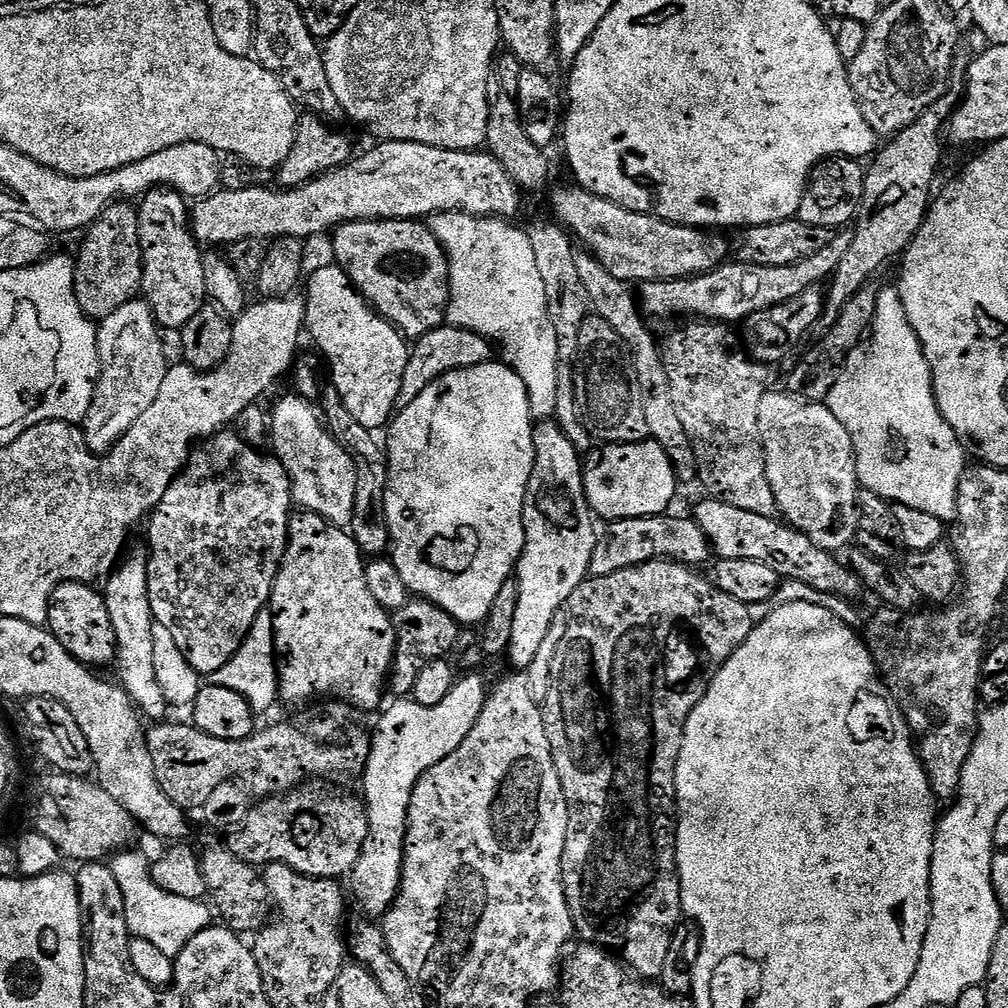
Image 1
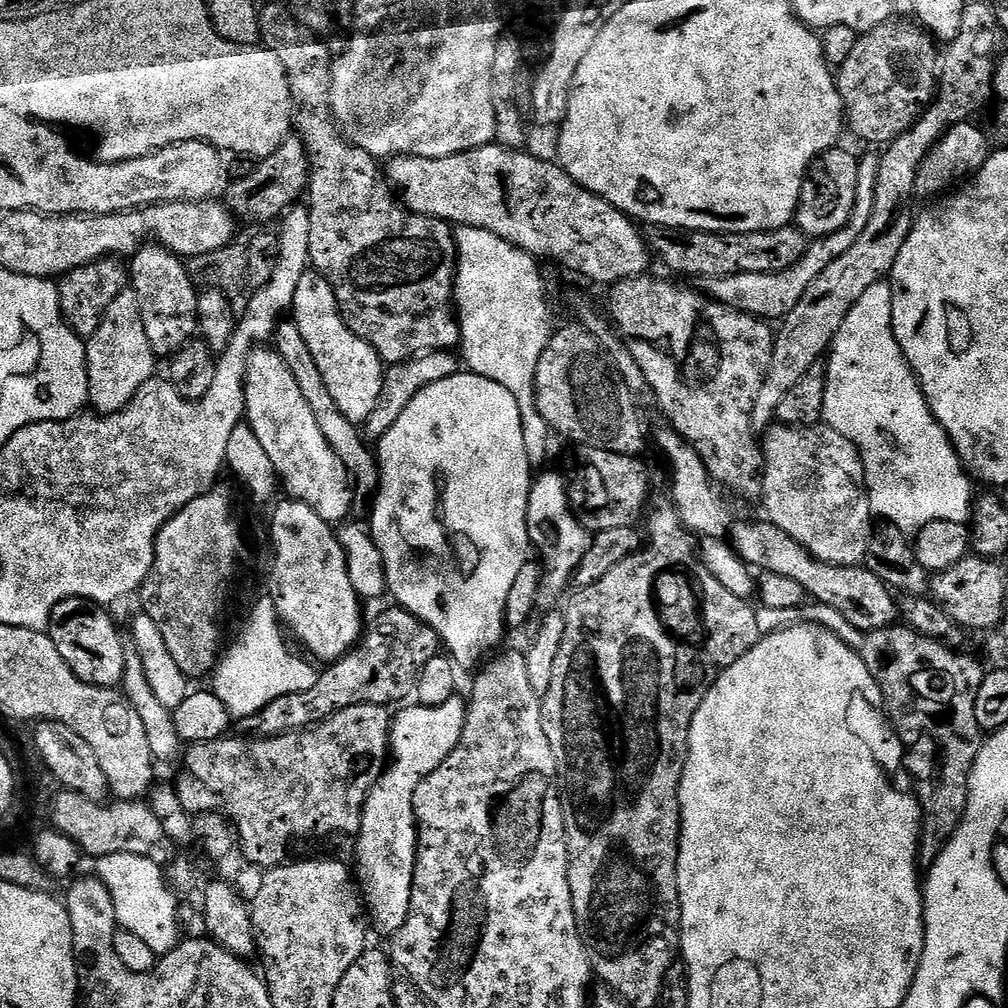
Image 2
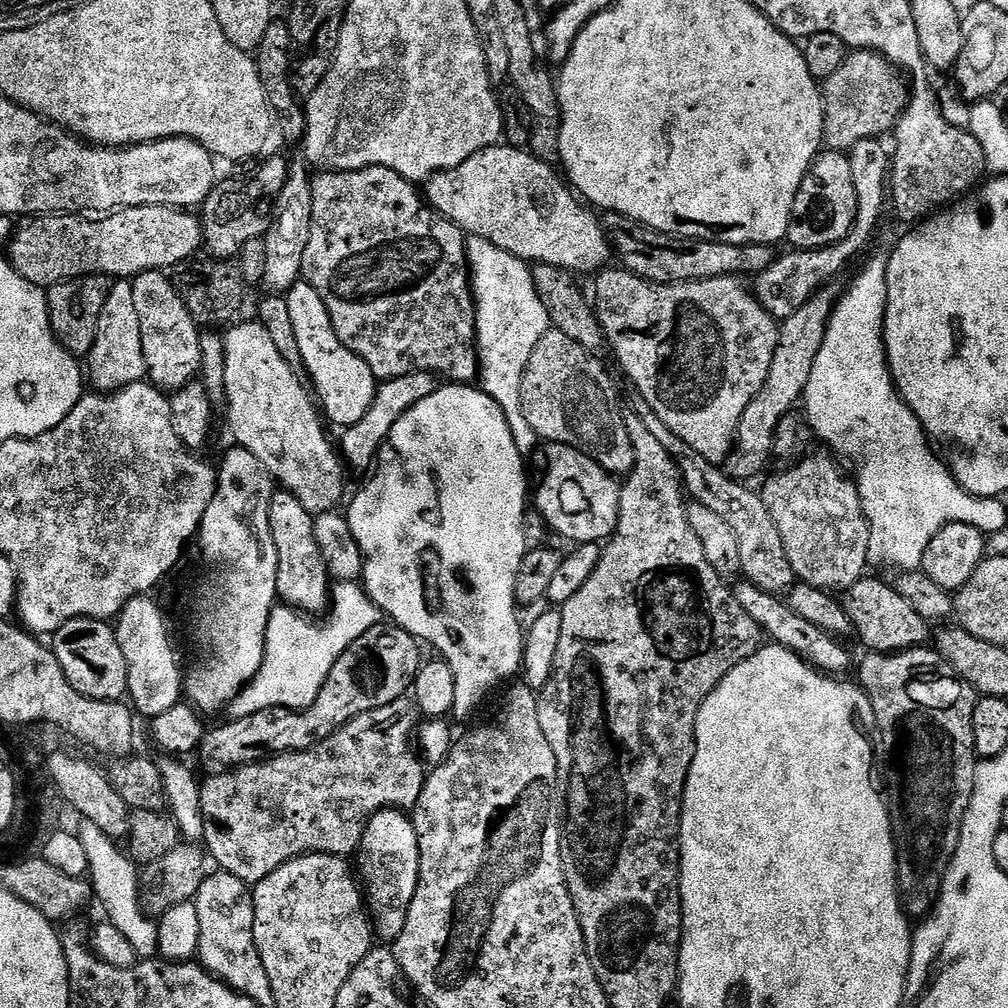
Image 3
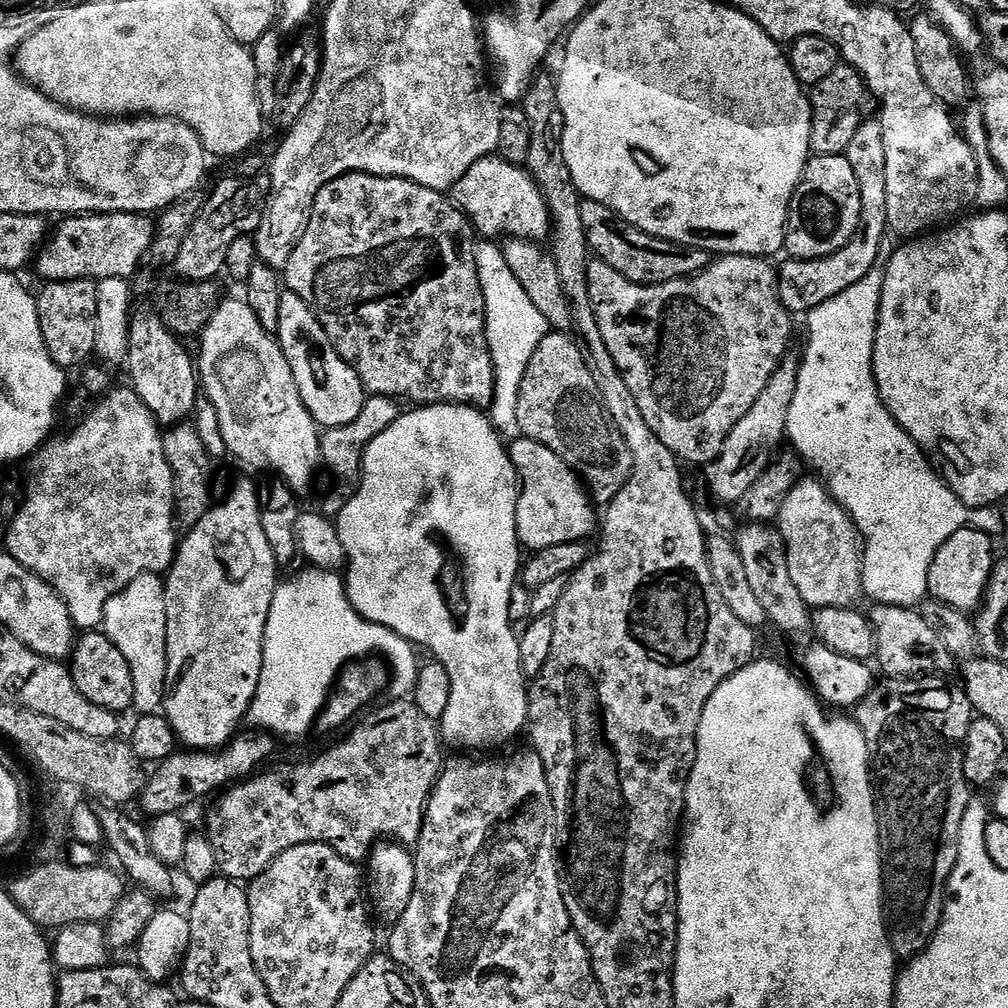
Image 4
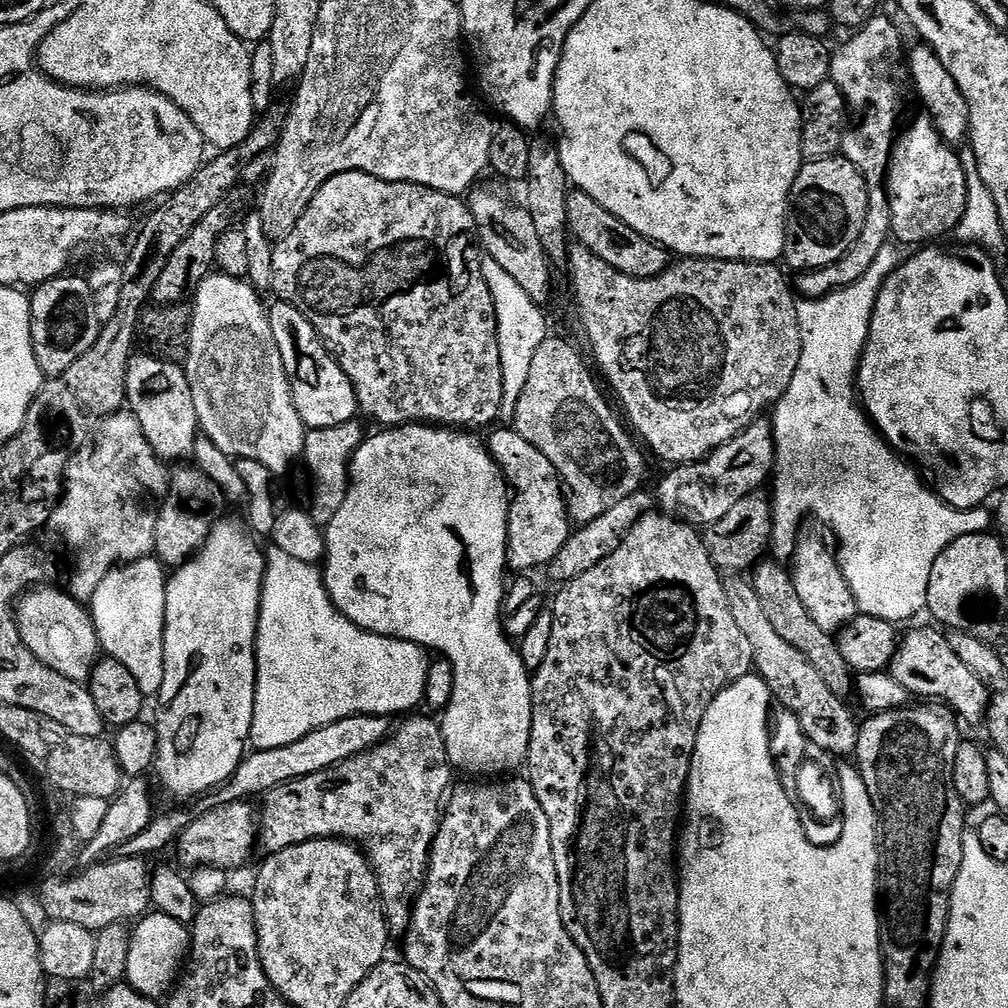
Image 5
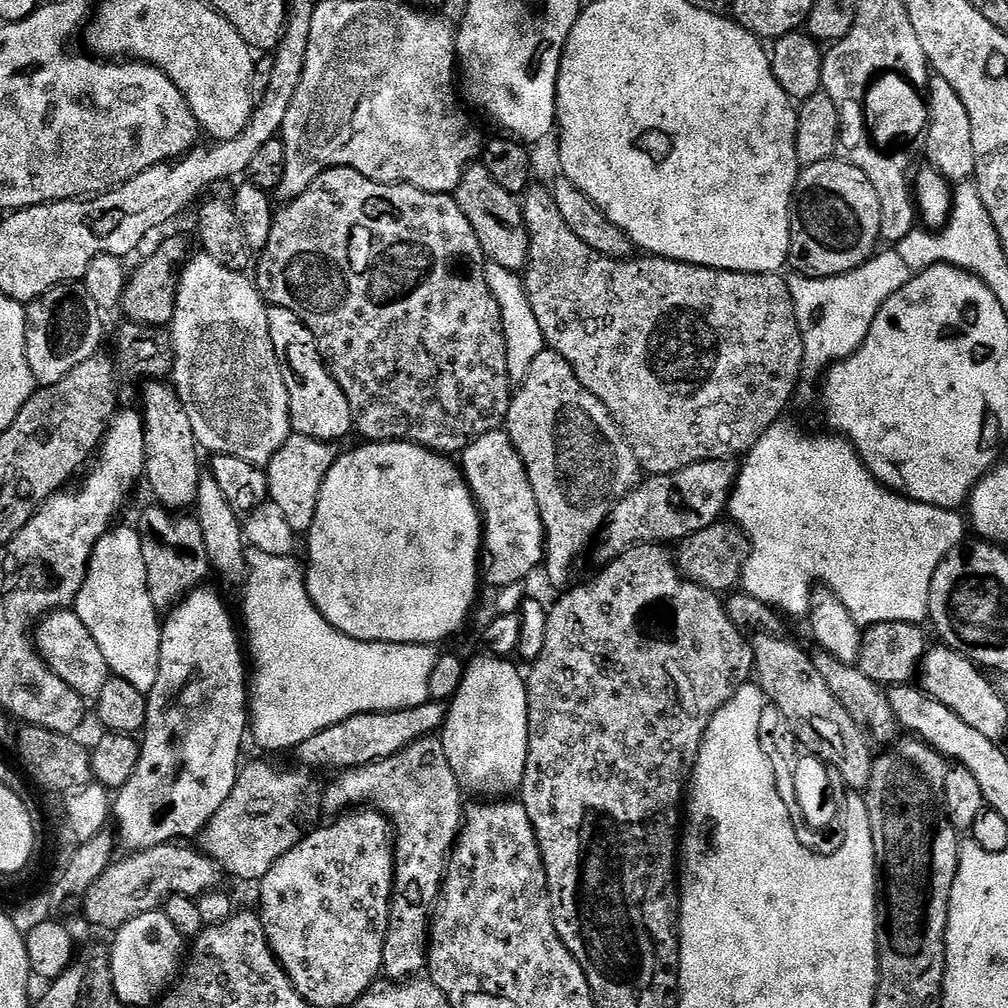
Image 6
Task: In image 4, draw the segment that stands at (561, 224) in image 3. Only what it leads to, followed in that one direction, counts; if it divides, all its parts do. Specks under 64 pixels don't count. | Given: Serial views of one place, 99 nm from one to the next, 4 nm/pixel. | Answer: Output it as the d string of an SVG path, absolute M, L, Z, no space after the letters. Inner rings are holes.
M500 155L483 156L450 190L451 199L484 238L515 238L544 242L553 229L548 204L531 173L519 164L511 164Z

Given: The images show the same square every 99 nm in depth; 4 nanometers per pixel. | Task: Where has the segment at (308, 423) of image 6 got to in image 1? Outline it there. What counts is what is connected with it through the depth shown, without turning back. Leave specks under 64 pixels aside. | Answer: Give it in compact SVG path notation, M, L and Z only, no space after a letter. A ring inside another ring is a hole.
M331 267L320 268L312 277L307 277L308 300L303 301L306 332L312 335L313 342L328 359L332 384L336 387L335 395L340 403L354 414L354 418L358 418L358 422L362 422L362 426L383 429L398 408L410 344L361 296L343 268Z

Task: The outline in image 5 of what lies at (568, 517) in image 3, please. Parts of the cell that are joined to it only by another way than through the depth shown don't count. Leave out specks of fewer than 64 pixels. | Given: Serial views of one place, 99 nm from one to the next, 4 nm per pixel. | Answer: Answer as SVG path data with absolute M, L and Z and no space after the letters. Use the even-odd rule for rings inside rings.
M497 427L489 440L486 440L488 455L508 475L512 488L516 491L516 497L512 500L512 509L509 507L506 512L508 522L508 543L506 545L506 564L517 568L517 573L524 574L527 568L536 568L540 563L551 561L557 548L563 546L568 539L569 529L548 528L548 520L544 516L527 516L527 512L544 512L548 508L548 491L552 484L544 480L544 472L539 468L542 464L542 457L538 449L526 438L522 438L511 427Z

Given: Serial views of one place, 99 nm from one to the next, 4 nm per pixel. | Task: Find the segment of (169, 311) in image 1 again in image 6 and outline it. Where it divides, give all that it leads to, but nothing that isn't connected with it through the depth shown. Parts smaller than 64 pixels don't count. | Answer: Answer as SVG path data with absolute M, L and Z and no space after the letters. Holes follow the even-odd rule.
M149 380L144 388L144 441L146 442L146 454L144 455L144 470L146 481L152 487L152 492L157 496L159 503L169 510L188 510L196 503L198 494L198 482L202 475L200 469L200 456L198 445L194 438L194 426L190 426L190 418L184 409L184 403L180 401L175 387L171 383L158 380Z

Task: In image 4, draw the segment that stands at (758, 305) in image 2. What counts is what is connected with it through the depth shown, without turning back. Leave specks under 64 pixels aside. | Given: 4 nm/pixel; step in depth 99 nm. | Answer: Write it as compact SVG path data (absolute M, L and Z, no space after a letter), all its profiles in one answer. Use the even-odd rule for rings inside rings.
M853 236L849 244L842 246L842 250L821 260L785 259L785 264L779 265L776 282L782 306L790 314L812 312L818 306L822 306L822 302L830 302L830 298L838 298L838 294L842 294L842 290L850 290L850 286L854 286L854 282L862 282L862 278L866 278L866 274L870 274L870 270L881 263L880 255L882 255L882 249L876 244L876 236Z

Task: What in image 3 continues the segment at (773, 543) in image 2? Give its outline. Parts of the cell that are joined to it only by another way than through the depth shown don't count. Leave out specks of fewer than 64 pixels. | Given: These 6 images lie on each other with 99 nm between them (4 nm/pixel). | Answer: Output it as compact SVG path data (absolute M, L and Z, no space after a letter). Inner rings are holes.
M871 578L854 582L854 586L843 593L842 603L855 635L860 635L860 640L868 647L869 653L905 652L907 648L919 648L929 643L929 621L923 620L918 610L914 610L914 606L910 606L910 602L906 602L906 598L902 598L902 594L898 594L891 583L883 584L882 581Z

